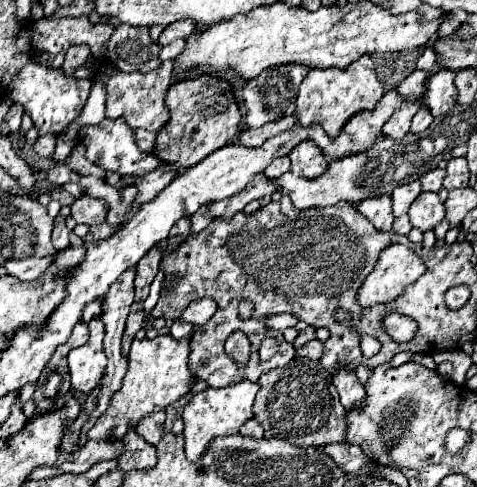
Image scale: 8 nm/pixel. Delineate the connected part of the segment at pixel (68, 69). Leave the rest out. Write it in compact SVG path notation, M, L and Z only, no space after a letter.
M73 45L73 47L65 53L63 73L67 73L69 77L73 77L73 71L89 59L89 53L91 53L89 47L85 47L85 45Z

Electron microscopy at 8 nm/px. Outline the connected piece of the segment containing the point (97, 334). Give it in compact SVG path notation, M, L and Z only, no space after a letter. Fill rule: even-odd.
M93 319L89 323L89 341L69 353L69 371L71 371L71 389L81 393L91 393L107 367L105 351L103 351L103 335L105 325L101 319Z

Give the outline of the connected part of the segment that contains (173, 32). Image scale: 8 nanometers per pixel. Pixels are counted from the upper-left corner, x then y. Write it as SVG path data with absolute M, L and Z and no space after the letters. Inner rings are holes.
M183 19L183 21L177 21L177 23L171 23L169 27L165 27L165 31L161 33L159 37L159 43L165 45L165 43L171 43L179 37L189 37L191 31L195 27L195 21L193 19Z

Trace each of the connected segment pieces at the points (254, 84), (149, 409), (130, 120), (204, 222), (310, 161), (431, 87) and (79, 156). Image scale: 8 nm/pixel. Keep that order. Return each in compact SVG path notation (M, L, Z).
M289 63L281 67L269 67L261 75L249 79L243 89L243 107L245 107L245 127L261 127L269 121L277 121L285 115L293 115L295 101L299 93L299 85L309 73L309 67Z
M159 335L155 339L135 339L129 353L129 375L125 375L125 383L121 391L113 395L107 411L97 419L97 423L89 431L89 439L101 441L113 433L113 439L121 439L129 427L135 427L143 417L157 413L171 403L179 401L183 395L189 393L197 377L189 371L189 353L191 345L189 339L173 339L171 335Z
M163 61L163 65L157 71L151 73L123 73L115 71L109 75L109 81L105 81L107 89L106 117L119 119L123 117L125 123L133 129L147 129L153 133L159 133L167 121L169 121L169 107L165 105L165 95L171 87L173 77L173 61Z
M203 207L201 211L197 211L197 215L191 217L191 235L193 235L195 231L197 231L197 233L203 231L211 221L213 221L213 219L207 217L207 207Z
M303 141L303 143L299 143L289 153L289 159L291 159L291 171L295 175L307 177L307 179L315 179L329 165L325 155L323 155L323 151L317 147L315 141Z
M437 71L435 75L431 75L425 83L425 95L421 99L423 107L427 107L431 111L433 117L445 115L445 111L449 111L449 107L453 107L457 103L457 89L455 89L455 73L453 71Z
M77 143L75 149L73 149L73 153L63 163L69 165L79 175L95 175L99 179L105 179L105 175L107 175L107 171L99 169L95 163L89 163L89 159L85 157L85 145L83 143Z

